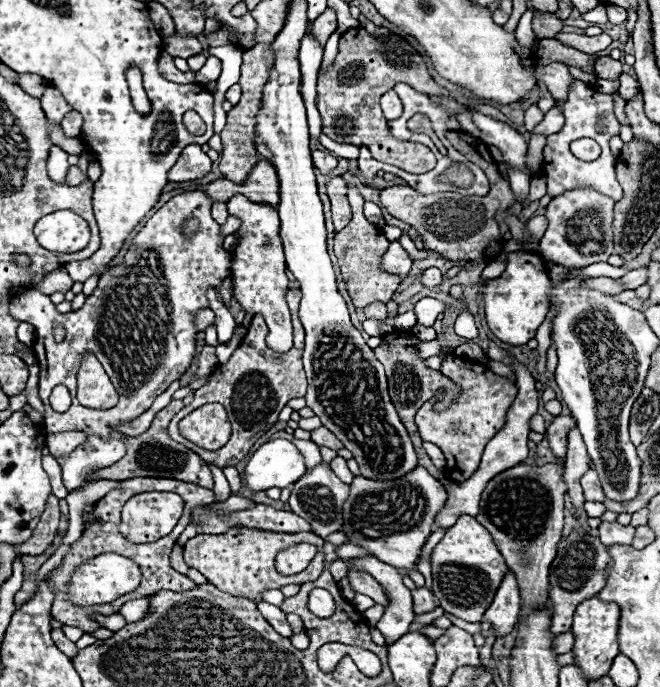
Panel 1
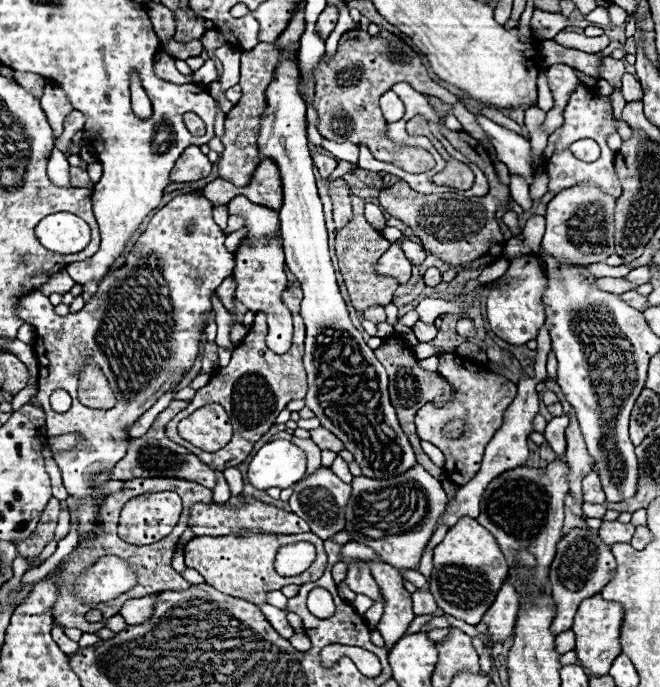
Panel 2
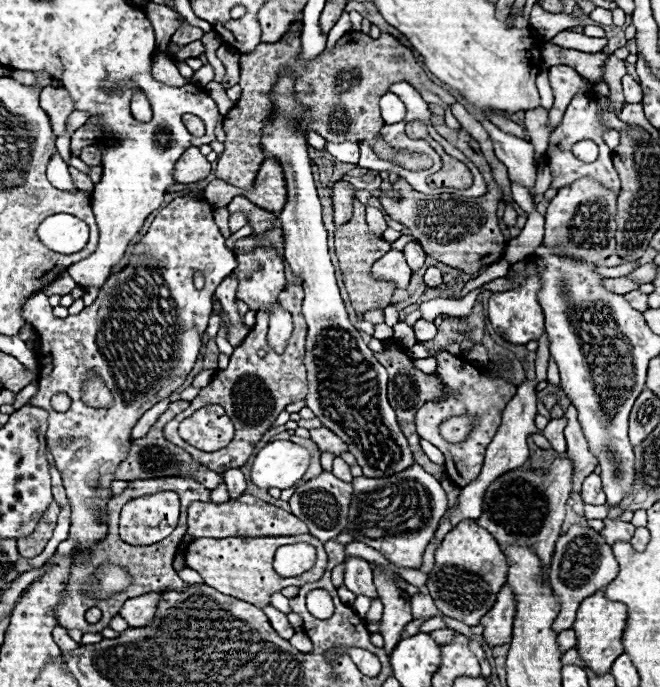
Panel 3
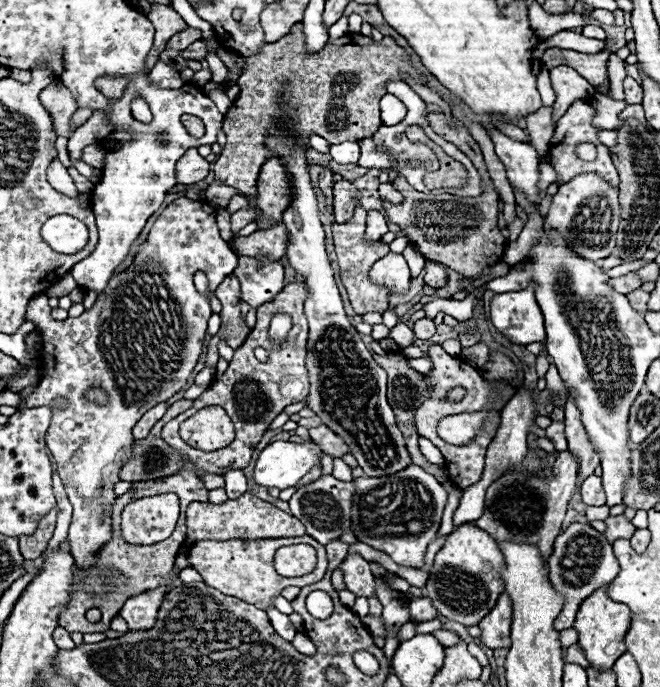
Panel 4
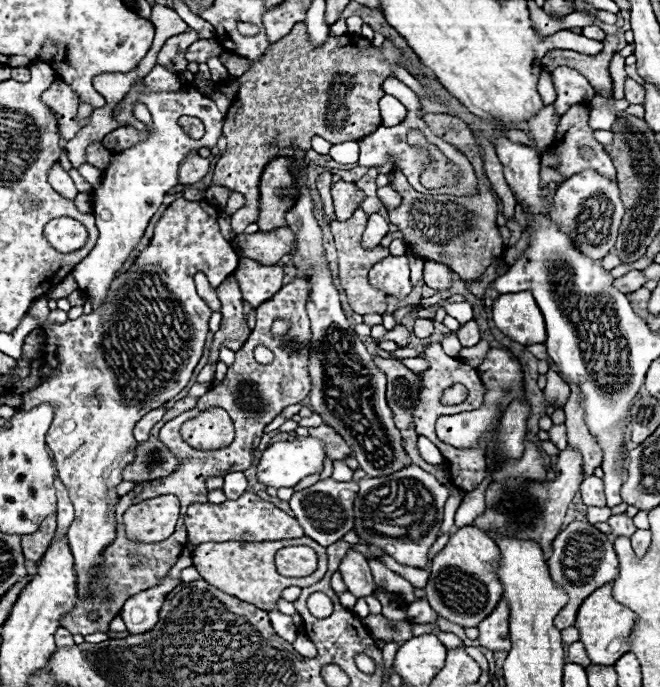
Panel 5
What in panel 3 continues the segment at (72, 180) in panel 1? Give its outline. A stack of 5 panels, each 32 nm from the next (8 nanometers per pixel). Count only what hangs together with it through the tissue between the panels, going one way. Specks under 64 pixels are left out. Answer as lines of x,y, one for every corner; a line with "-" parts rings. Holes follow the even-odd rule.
69,166
69,173
76,189
87,191
93,190
94,183
91,181
90,177
87,174
82,173
72,166

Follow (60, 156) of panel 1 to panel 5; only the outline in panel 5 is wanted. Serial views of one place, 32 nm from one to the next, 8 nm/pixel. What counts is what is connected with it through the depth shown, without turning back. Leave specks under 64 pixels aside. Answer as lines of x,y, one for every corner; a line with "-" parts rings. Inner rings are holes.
60,164
52,166
48,180
50,180
52,188
54,188
62,198
70,198
70,200
74,200
74,196
78,194
78,190
76,190
76,186
74,186
72,178
68,176
68,172
64,172
64,170
62,170
62,166
60,166

